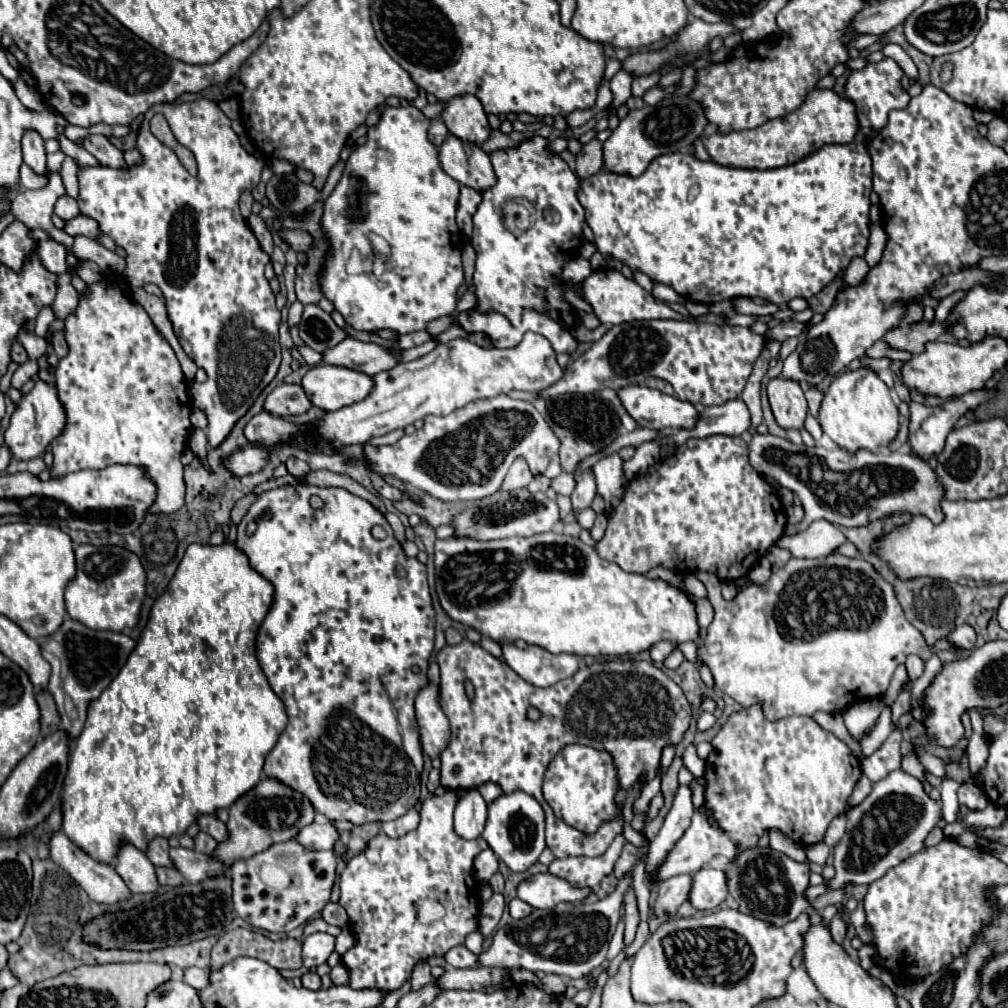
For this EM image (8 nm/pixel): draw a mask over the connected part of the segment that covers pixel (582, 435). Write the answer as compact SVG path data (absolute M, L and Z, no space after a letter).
M575 393L575 395L559 395L551 401L547 401L545 421L549 423L551 431L559 437L559 463L567 473L573 473L579 461L591 453L597 453L605 447L605 443L611 443L613 437L619 435L619 415L613 411L609 401L603 401L597 393Z

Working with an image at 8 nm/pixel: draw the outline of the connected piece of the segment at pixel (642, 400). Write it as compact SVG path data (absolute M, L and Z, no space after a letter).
M645 385L625 387L619 391L621 403L639 427L647 429L691 429L699 421L693 403L681 401L673 395L649 389Z

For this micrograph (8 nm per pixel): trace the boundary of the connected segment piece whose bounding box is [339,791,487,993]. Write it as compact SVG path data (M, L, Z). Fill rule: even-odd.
M449 791L443 797L431 795L421 805L421 821L413 833L405 837L391 839L383 833L373 837L359 857L353 857L345 871L341 873L341 899L339 903L345 907L351 929L355 933L355 945L341 957L343 965L351 971L349 985L351 989L379 989L383 993L397 991L405 981L409 981L413 967L419 961L425 961L433 955L445 955L451 947L461 945L469 931L477 929L477 897L471 893L471 887L477 887L473 879L473 859L479 851L487 849L483 839L461 839L453 831L453 809L457 805L457 797ZM419 899L437 899L445 909L445 917L439 919L437 925L421 925L415 919L413 903Z

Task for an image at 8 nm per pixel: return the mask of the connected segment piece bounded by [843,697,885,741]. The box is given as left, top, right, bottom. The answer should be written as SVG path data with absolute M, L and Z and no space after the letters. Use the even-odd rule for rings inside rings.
M879 697L877 699L863 699L855 705L849 705L843 711L843 719L845 719L845 725L847 725L849 733L859 741L861 735L865 735L875 725L883 707L885 705Z

